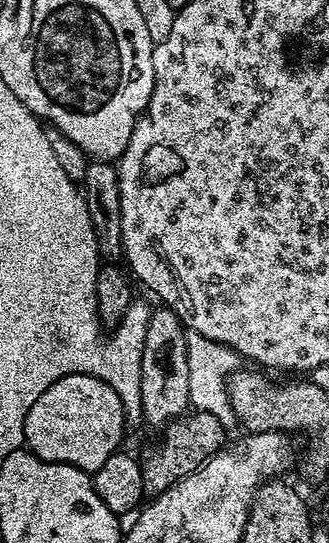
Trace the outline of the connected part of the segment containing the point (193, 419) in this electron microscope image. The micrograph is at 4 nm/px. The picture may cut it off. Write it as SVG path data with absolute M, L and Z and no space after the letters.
M192 410L179 420L173 420L163 429L164 437L142 456L142 482L145 493L155 498L167 491L172 484L177 484L182 477L201 468L208 459L225 447L224 432L226 432L225 425L209 412Z

